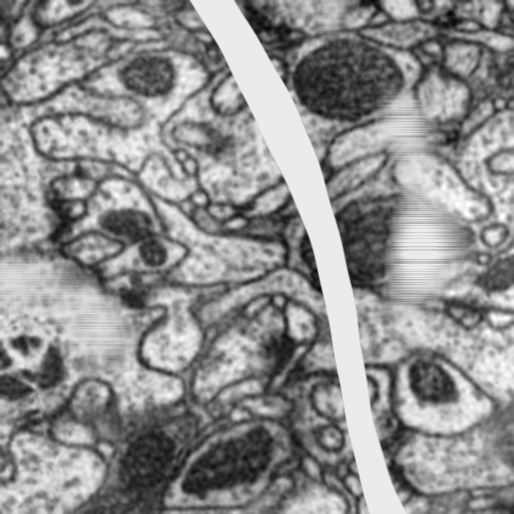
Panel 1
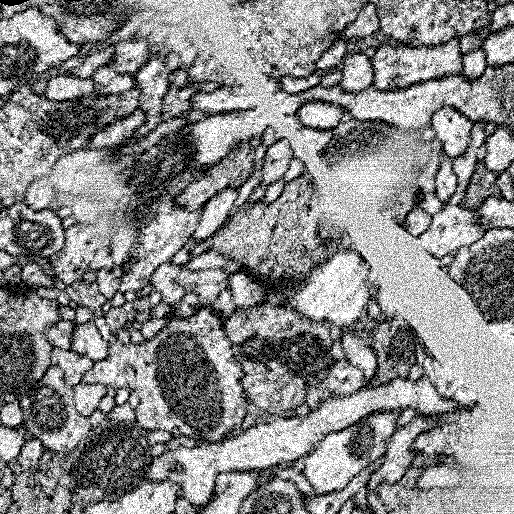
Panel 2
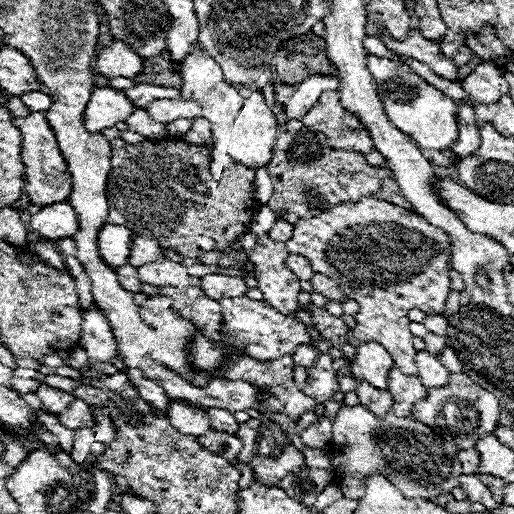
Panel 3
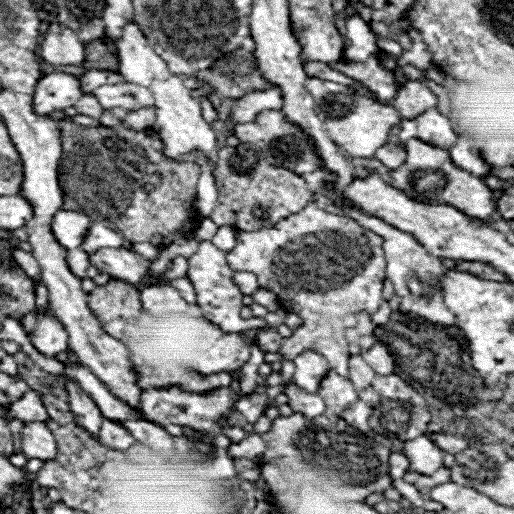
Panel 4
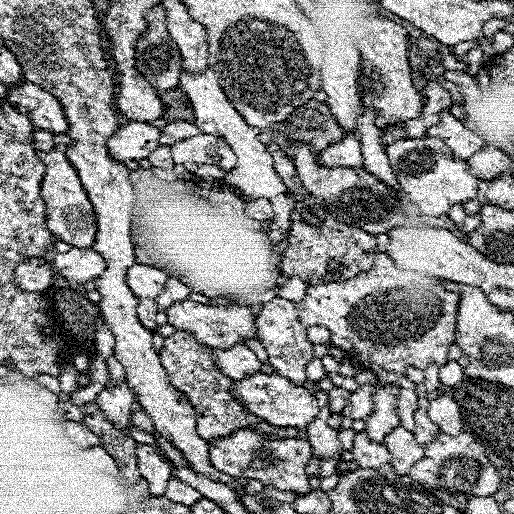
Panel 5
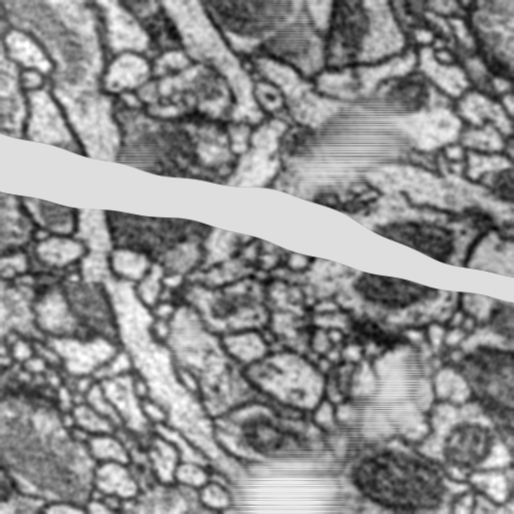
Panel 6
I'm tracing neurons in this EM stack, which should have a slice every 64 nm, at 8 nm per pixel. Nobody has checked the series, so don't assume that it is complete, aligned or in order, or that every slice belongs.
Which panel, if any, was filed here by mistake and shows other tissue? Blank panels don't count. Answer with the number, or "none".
1

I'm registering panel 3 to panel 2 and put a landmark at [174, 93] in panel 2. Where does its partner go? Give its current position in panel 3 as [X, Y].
[89, 367]

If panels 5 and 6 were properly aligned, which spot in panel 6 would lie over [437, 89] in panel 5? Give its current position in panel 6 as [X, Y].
[418, 27]

